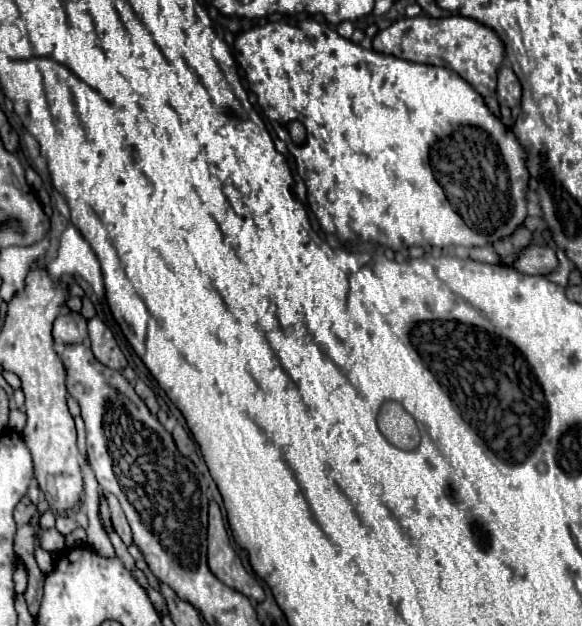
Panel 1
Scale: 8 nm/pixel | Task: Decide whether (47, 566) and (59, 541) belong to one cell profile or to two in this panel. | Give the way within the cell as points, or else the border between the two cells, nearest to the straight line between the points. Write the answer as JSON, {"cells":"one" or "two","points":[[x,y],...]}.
{"cells":"two","points":[[38,533],[40,535],[41,548],[51,553]]}

